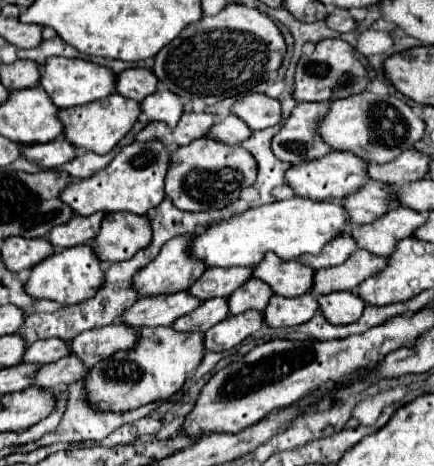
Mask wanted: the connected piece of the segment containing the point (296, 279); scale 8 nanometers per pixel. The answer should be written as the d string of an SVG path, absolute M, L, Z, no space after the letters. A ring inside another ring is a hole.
M271 252L253 268L253 276L267 282L275 294L293 298L313 290L315 270L299 260L281 260L275 252Z

